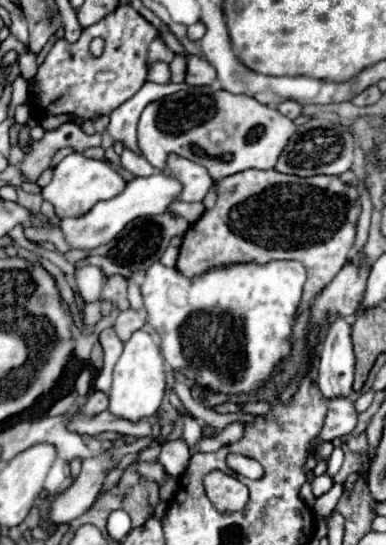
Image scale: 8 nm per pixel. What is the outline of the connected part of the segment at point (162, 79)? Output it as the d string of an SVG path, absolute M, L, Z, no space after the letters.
M155 61L149 65L149 71L147 71L147 79L153 81L153 83L169 83L171 79L171 73L169 73L169 65L163 63L163 61Z

